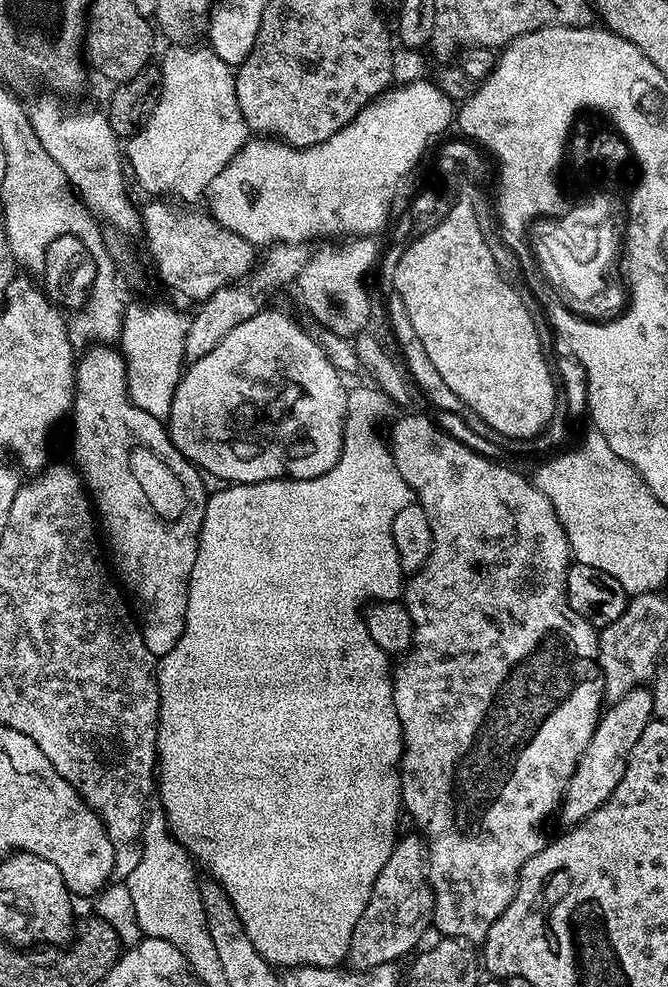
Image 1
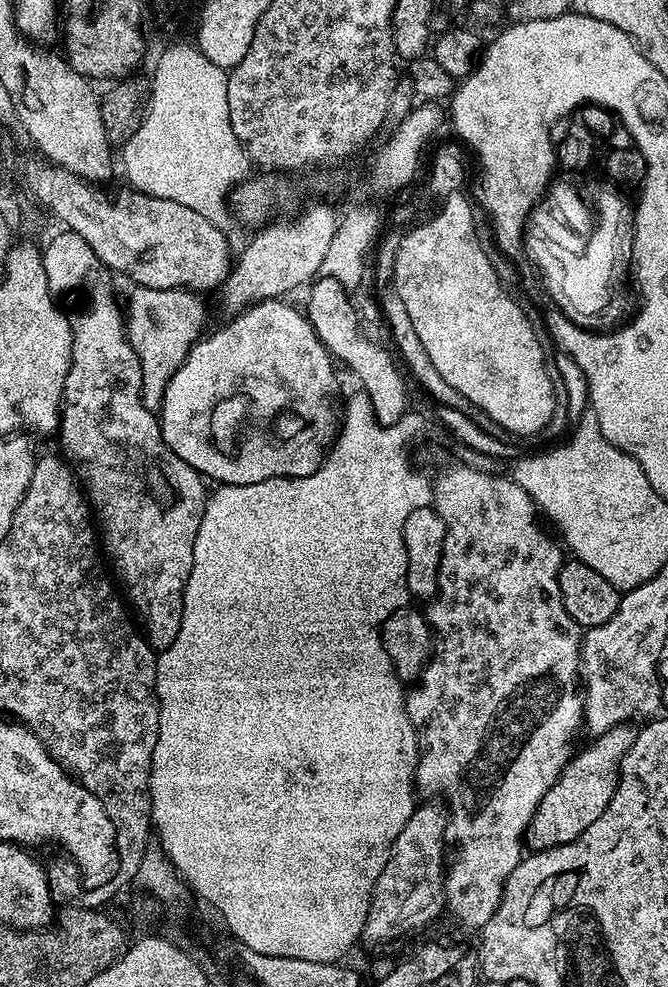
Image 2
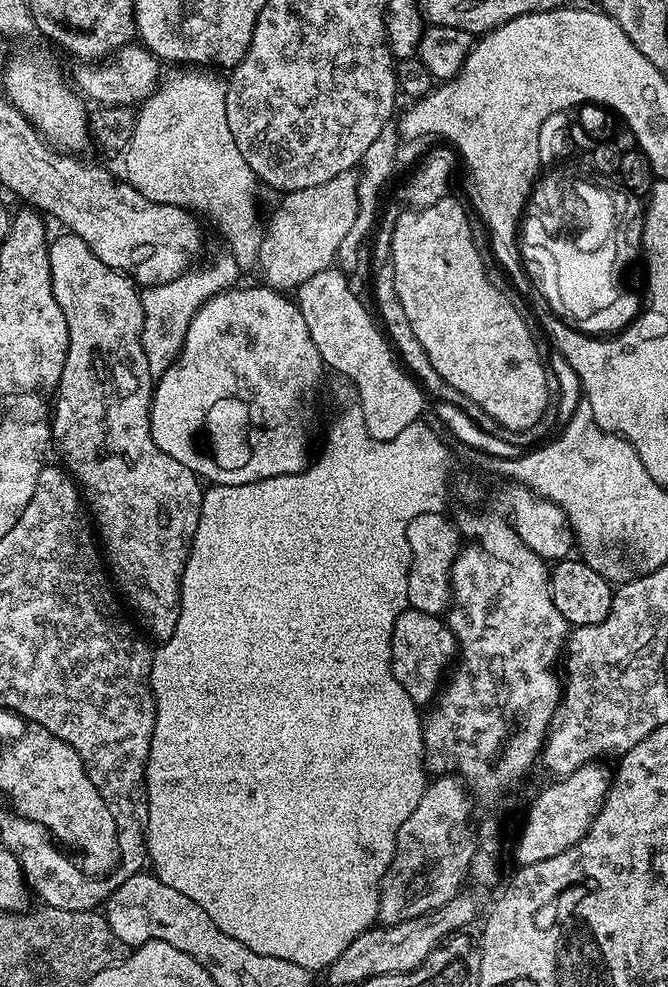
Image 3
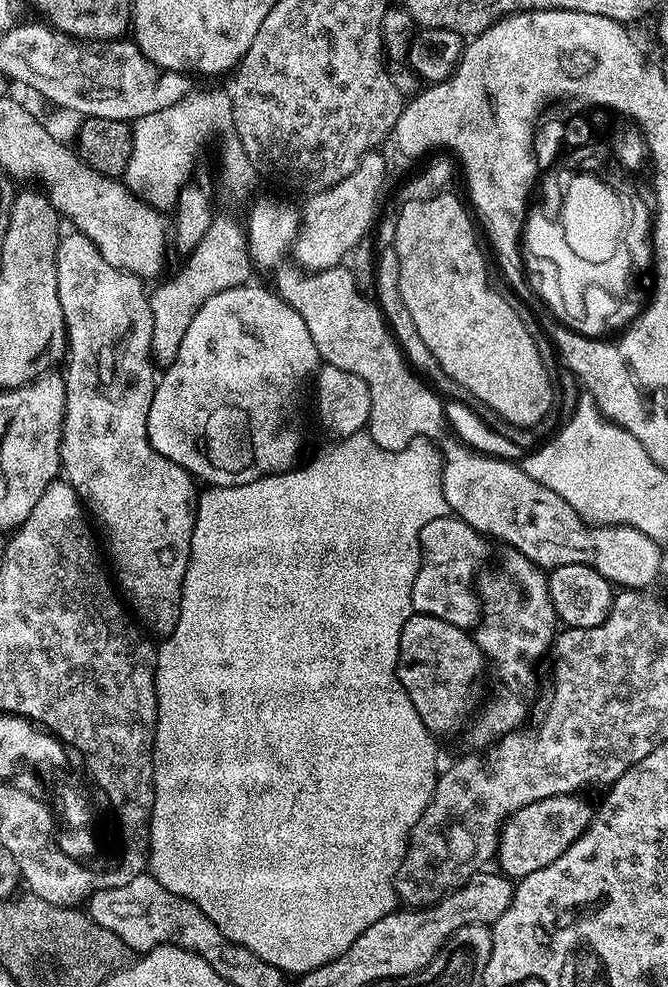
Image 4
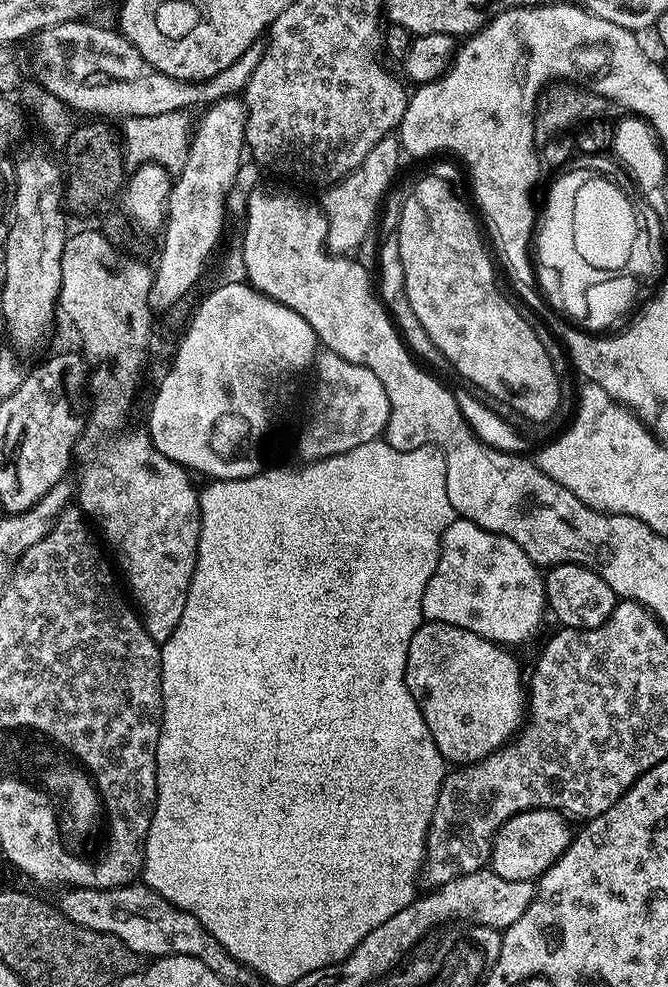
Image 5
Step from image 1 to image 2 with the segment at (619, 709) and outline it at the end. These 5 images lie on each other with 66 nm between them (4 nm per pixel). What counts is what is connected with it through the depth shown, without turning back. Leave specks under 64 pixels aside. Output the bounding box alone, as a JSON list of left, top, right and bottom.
[526,723,637,852]

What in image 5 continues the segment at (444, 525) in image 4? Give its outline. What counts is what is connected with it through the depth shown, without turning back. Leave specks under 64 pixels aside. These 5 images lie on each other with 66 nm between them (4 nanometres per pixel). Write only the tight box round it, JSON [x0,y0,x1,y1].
[420,517,546,646]

